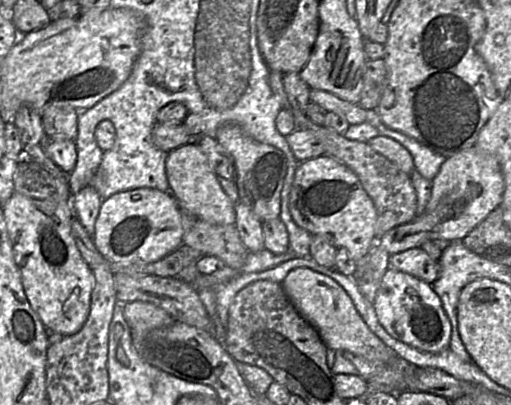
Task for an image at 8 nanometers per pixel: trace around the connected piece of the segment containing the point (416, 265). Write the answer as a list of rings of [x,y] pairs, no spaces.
[[[414,247],[390,256],[390,267],[432,284],[439,276],[439,263],[421,248]]]

